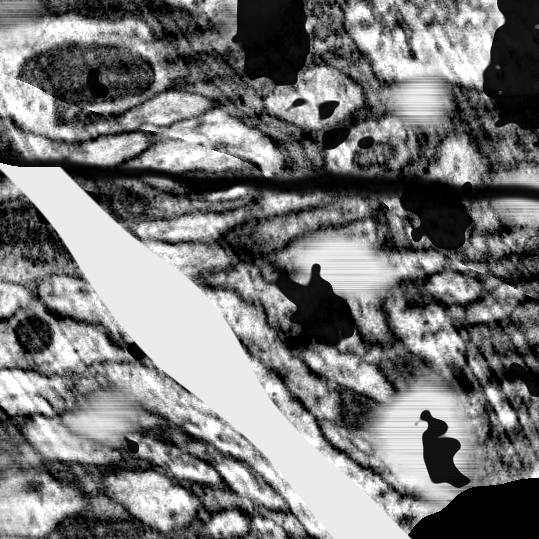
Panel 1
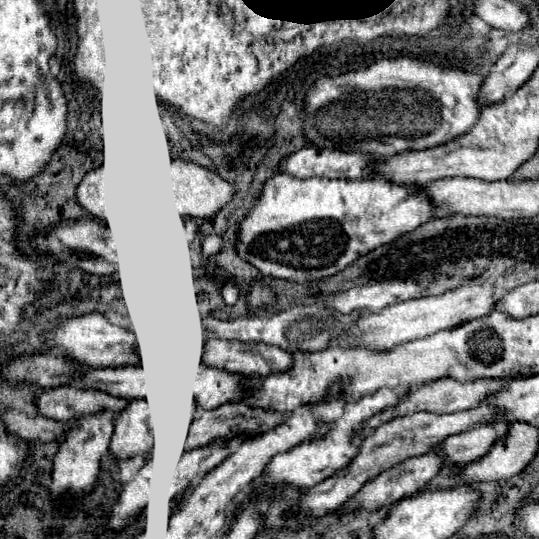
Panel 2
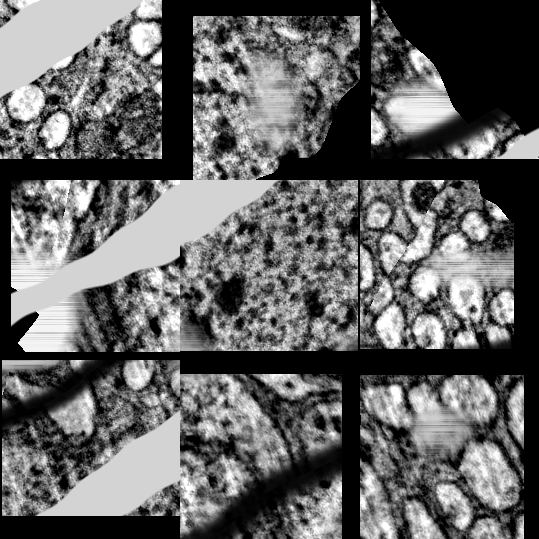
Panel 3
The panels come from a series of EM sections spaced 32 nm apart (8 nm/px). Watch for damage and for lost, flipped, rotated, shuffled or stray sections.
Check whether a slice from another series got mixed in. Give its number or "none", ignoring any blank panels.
3

